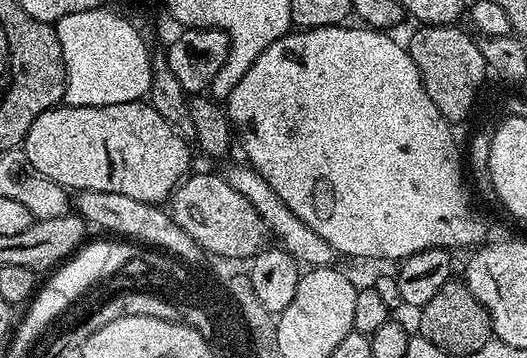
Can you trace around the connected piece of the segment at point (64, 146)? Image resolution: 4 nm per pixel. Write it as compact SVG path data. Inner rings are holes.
M144 99L113 105L74 105L47 109L38 115L38 119L34 119L24 137L22 148L24 160L31 168L46 175L46 179L54 179L54 183L69 191L114 191L117 195L130 195L130 199L140 199L142 203L151 205L160 205L171 198L177 185L189 172L188 164L192 161L189 142L184 141Z

